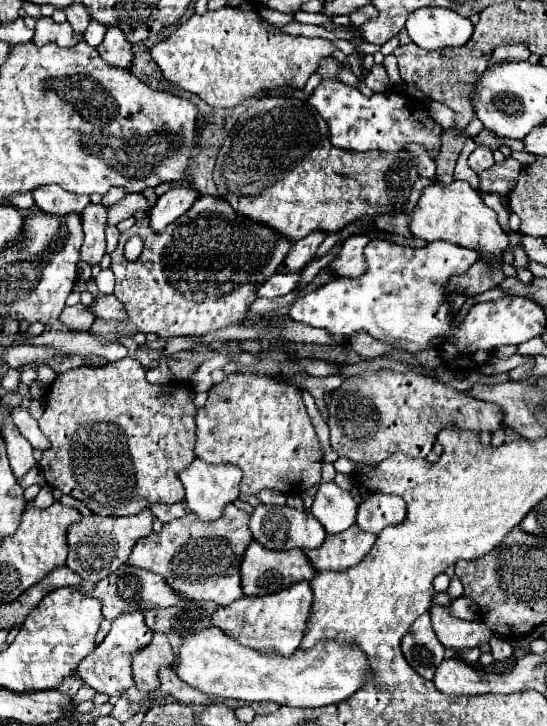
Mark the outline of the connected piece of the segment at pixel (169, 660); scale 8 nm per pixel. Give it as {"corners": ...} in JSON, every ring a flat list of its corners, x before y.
{"corners":[[154,632,150,646,138,650,132,658,136,688,142,692,156,690,160,686,158,670,164,666,174,666,174,662,176,662,176,654,168,638,162,632]]}

